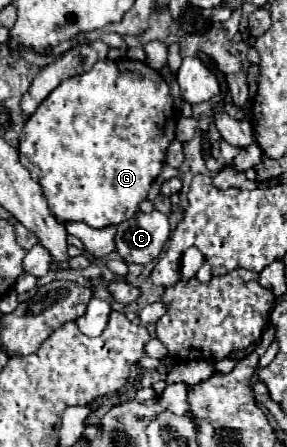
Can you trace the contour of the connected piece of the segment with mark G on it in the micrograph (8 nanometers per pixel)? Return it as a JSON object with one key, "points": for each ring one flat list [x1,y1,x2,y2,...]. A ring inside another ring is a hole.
{"points":[[102,60,90,72,64,80,26,120,18,146,20,162,42,186,56,220,86,222,92,228,120,224,138,212,138,204,160,174,166,148,174,140,176,116,168,84,160,72,144,62,138,70,132,60]]}

